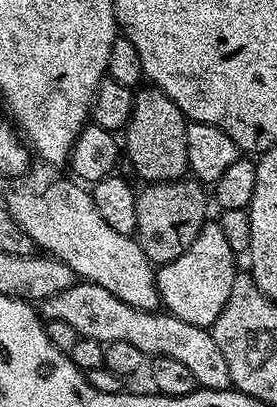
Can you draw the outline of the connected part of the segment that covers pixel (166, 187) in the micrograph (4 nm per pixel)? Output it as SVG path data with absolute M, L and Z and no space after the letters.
M194 180L151 182L141 188L136 200L136 237L144 256L155 267L160 267L188 252L192 240L196 240L200 228L208 221L208 194Z

